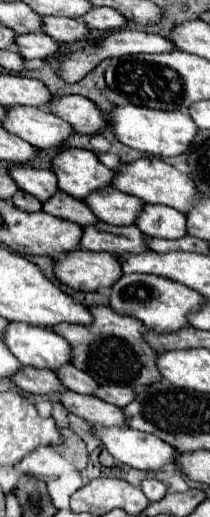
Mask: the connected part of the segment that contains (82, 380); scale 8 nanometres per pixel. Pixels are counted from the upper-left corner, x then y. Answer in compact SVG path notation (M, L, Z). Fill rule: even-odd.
M72 364L66 366L64 370L56 370L56 374L60 374L60 378L64 378L64 386L68 386L68 390L78 392L78 394L94 396L96 390L100 388L100 384L90 374L74 368Z

